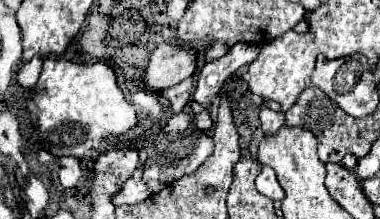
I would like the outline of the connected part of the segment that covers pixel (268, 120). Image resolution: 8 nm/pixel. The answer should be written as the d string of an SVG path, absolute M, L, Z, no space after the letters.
M263 98L263 104L259 106L259 118L261 118L261 128L265 134L275 134L275 130L281 128L281 124L285 122L285 116L281 112L273 112L271 108L265 106L267 98Z

